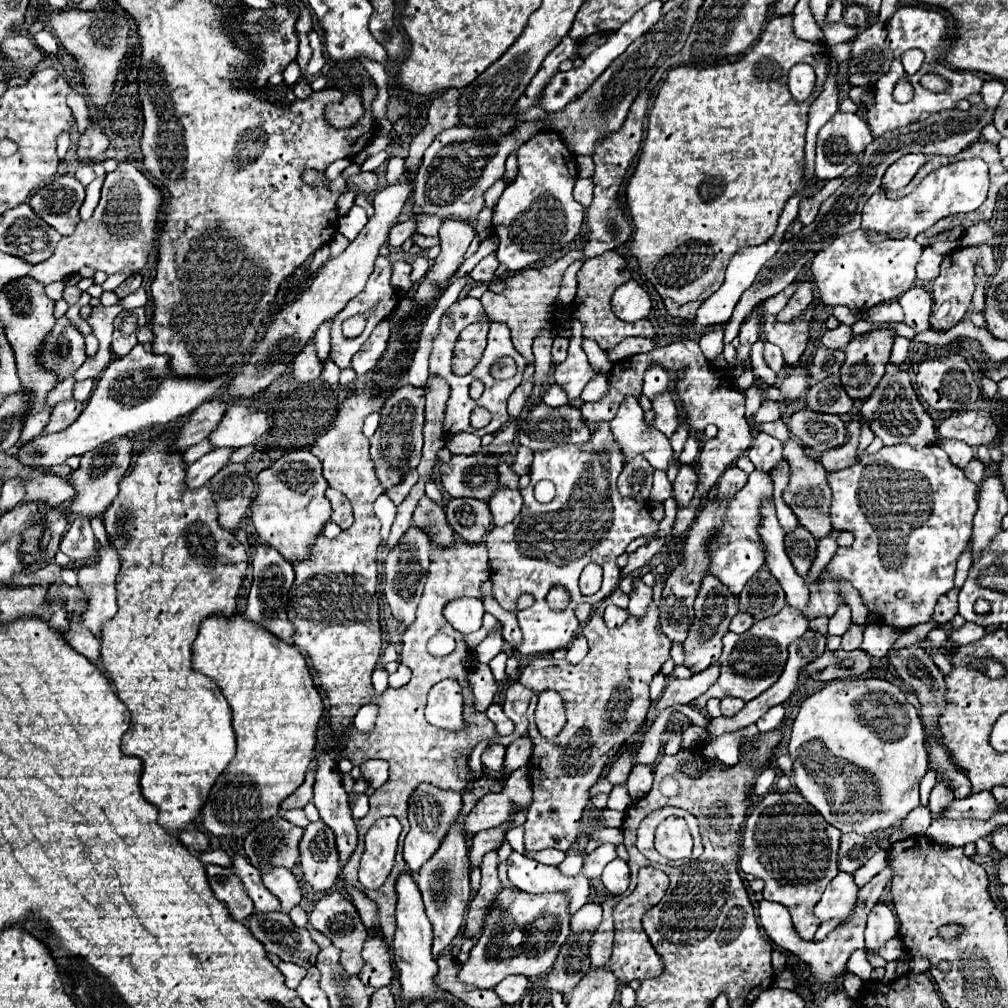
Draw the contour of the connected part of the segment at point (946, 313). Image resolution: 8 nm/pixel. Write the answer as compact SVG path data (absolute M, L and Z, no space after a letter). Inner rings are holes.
M973 246L973 248L963 248L963 250L955 250L949 256L945 256L943 264L941 264L941 272L939 276L933 280L933 312L929 316L929 328L931 330L949 330L955 324L959 324L963 320L963 316L967 314L969 306L971 306L971 298L975 292L975 264L979 264L983 260L983 268L987 270L987 274L995 272L995 254L991 246Z

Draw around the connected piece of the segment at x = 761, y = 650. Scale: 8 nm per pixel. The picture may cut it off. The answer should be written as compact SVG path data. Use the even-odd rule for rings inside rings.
M785 606L779 614L759 620L743 634L727 632L723 636L723 656L721 656L721 676L719 680L705 692L691 702L695 707L705 709L709 698L723 698L723 696L739 696L741 700L749 702L763 694L769 686L777 682L781 676L785 662L787 662L787 646L803 636L809 630L809 620L797 612L795 608Z

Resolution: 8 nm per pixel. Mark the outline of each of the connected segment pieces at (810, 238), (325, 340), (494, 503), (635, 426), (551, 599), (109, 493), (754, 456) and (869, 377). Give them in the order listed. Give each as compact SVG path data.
M983 102L977 106L971 106L969 110L945 110L945 112L937 112L935 116L929 116L927 120L921 122L913 122L909 126L903 128L895 128L885 132L883 136L875 138L869 148L865 148L863 158L859 160L859 170L851 176L845 178L843 186L839 186L823 204L819 210L819 216L815 218L813 224L803 226L801 232L797 236L793 236L791 240L783 240L783 244L779 246L777 254L769 260L769 264L765 264L765 268L761 268L757 280L743 292L741 300L737 302L733 316L729 320L729 324L725 324L725 342L733 342L733 338L737 338L741 324L745 322L745 316L749 316L749 312L753 312L753 308L757 308L761 302L765 302L767 298L779 294L785 286L789 286L801 272L803 268L807 268L809 260L813 260L813 256L829 246L837 236L857 230L861 226L861 210L863 204L867 202L867 198L871 194L875 194L881 188L881 178L883 172L901 156L905 154L933 154L933 156L957 156L965 146L973 144L979 136L981 130L993 122L993 112L995 108L987 108Z
M329 320L329 322L325 322L319 330L317 330L317 334L313 336L313 344L315 344L315 348L317 348L317 358L321 360L321 362L325 362L327 358L329 358L329 328L331 328L331 322L333 320Z
M499 488L491 498L489 498L489 508L493 516L495 526L503 526L507 522L513 522L513 518L521 512L521 494L519 490L511 488Z
M627 396L621 402L621 408L619 408L617 416L611 420L611 430L613 430L613 436L615 436L615 440L619 442L619 446L623 450L625 462L635 458L635 456L645 456L651 462L651 466L657 468L657 470L667 470L667 466L671 464L673 450L671 450L671 444L669 444L667 436L661 434L657 428L649 426L643 420L643 410L641 410L641 406L639 406L635 396Z
M555 586L555 590L549 592L547 596L547 602L553 610L563 610L567 604L569 604L569 596L567 596L567 590L561 588L561 586Z
M125 436L125 438L117 438L111 440L109 444L99 444L93 452L87 452L81 456L81 466L71 474L71 484L77 490L77 496L73 498L69 510L73 514L83 514L83 516L99 516L103 514L109 504L115 500L117 492L119 492L119 482L125 476L127 468L131 466L131 458L135 454L135 440Z
M759 432L759 434L755 434L747 456L755 464L757 470L769 474L777 466L777 462L781 460L781 448L783 446L781 446L781 442L777 438Z
M873 330L847 344L839 378L853 400L865 400L883 378L893 338L891 330Z

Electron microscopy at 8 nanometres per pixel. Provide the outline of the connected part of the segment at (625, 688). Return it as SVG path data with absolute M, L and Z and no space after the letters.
M617 588L607 600L601 601L598 608L595 608L595 614L591 614L589 622L583 626L583 636L589 640L589 652L579 664L569 664L565 659L556 660L552 656L535 656L521 672L519 682L523 686L527 686L533 694L539 694L545 690L559 692L563 696L563 704L567 710L567 724L553 740L543 738L535 726L533 712L535 712L537 700L531 700L529 710L527 710L529 736L533 740L533 754L529 760L529 780L533 788L533 804L529 806L527 822L523 824L525 850L557 848L557 850L567 852L571 848L571 844L579 836L581 816L591 798L589 788L599 780L605 766L619 754L621 746L627 744L647 720L647 712L651 706L649 684L653 676L659 674L661 666L669 660L671 641L663 633L657 632L659 611L653 602L642 619L629 615L619 630L609 630L603 622L603 610L607 608L606 605L613 604L627 610L628 602L629 596Z

